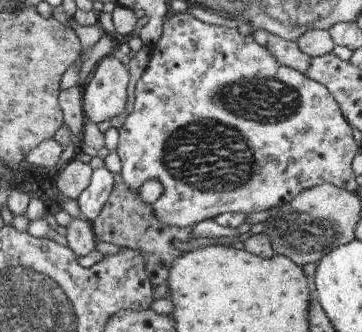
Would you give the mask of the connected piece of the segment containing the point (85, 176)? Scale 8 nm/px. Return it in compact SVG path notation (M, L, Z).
M72 158L63 166L57 178L57 188L65 197L77 200L79 195L89 186L92 177L90 164Z

